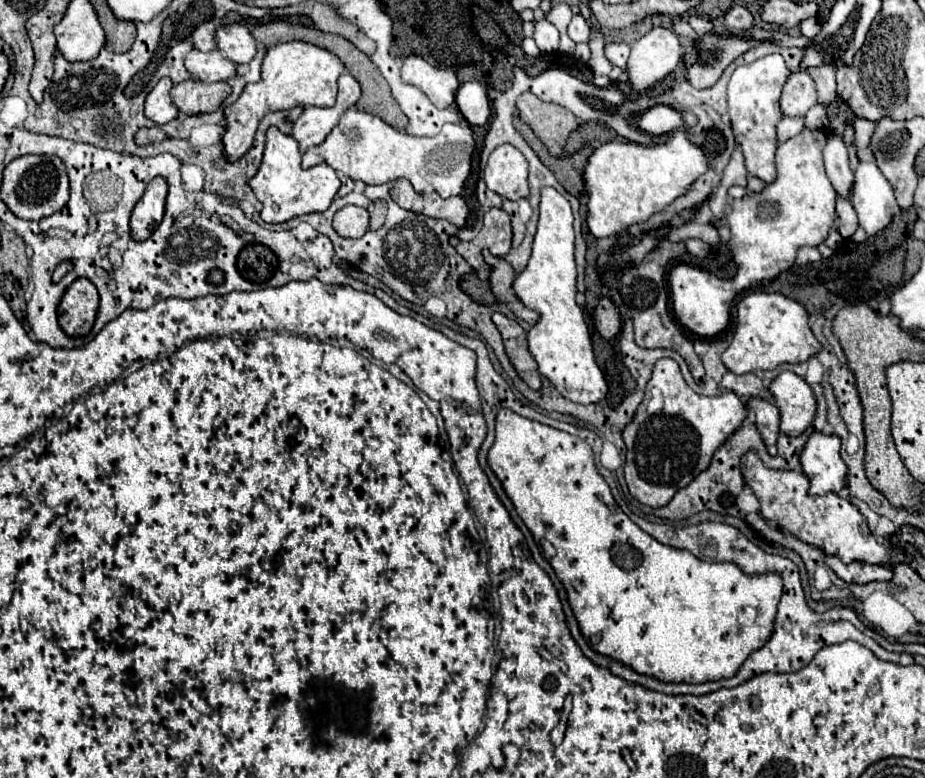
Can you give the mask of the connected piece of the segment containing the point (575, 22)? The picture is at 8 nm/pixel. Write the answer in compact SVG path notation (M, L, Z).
M579 13L579 15L573 15L573 19L571 19L571 23L569 23L569 37L575 41L575 43L579 43L579 41L583 41L583 43L589 43L589 35L591 35L591 29L589 29L589 23L587 23L587 19Z

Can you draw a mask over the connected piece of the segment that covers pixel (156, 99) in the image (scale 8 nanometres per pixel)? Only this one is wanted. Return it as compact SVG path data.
M165 77L153 87L153 91L145 99L145 117L155 121L157 125L165 125L179 115L177 107L171 103L171 97L169 97L171 87L173 87L171 79Z

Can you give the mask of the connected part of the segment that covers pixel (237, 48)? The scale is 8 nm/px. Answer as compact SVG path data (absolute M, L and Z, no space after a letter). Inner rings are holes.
M223 25L215 33L217 49L235 65L249 63L257 53L257 43L245 25Z

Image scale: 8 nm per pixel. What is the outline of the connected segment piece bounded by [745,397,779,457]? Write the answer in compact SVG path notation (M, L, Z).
M751 397L745 401L747 409L751 409L755 413L755 423L757 423L757 429L761 433L761 439L769 451L769 455L777 455L777 449L775 449L775 441L777 441L777 435L779 435L779 409L777 405L765 401L765 399L759 399L759 397Z

